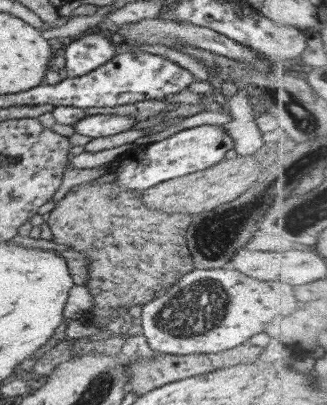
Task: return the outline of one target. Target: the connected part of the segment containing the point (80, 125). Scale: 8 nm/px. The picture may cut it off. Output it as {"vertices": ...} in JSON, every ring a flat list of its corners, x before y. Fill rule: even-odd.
{"vertices":[[96,114,84,116,73,125,73,128,77,134,99,138,99,136,111,136,125,132,134,123,133,117]]}

